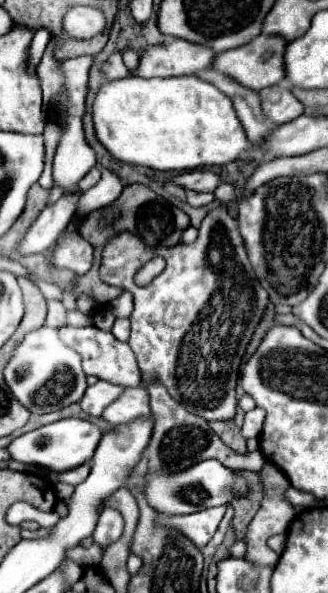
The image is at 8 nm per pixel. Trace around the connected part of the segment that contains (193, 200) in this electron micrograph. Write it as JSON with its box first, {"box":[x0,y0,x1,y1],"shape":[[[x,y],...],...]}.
{"box":[187,192,213,206],"shape":[[[187,192],[187,204],[191,206],[205,206],[213,202],[213,194],[199,194],[199,192]]]}

